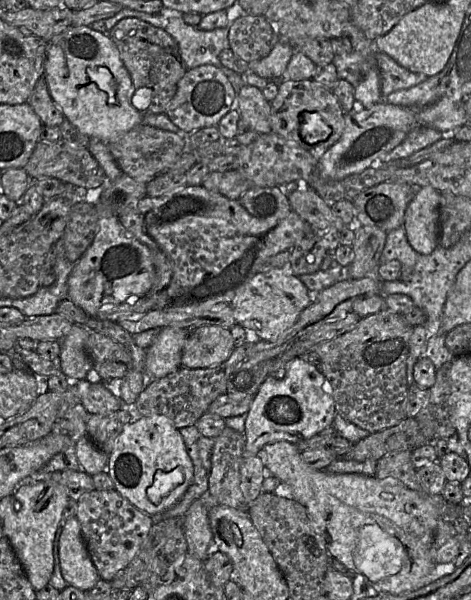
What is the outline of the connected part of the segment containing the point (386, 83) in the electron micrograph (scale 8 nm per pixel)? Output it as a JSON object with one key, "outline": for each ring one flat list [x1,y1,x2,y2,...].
{"outline":[[378,50,375,51,374,62,380,74,381,94,384,99,392,92,421,83,427,77,401,66,389,55]]}

